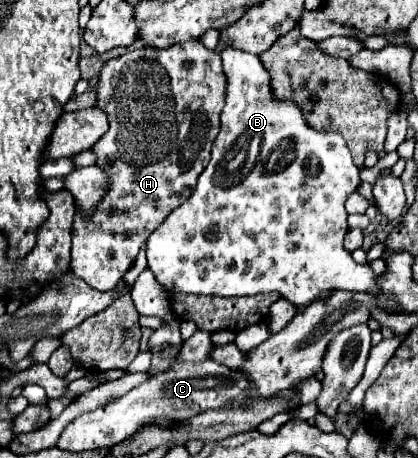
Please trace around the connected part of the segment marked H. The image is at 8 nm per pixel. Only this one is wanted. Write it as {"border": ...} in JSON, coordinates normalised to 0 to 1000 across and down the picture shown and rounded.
{"border":[[[459,85],[445,94],[421,94],[402,107],[364,107],[364,103],[330,103],[316,111],[301,111],[297,120],[263,129],[249,138],[244,155],[239,155],[239,172],[230,186],[230,229],[234,238],[244,238],[258,251],[258,286],[211,325],[230,338],[230,365],[239,365],[254,386],[258,386],[258,413],[244,430],[244,439],[234,439],[230,456],[201,474],[191,456],[182,456],[177,465],[177,496],[172,496],[172,592],[201,609],[215,627],[234,631],[234,635],[263,635],[292,605],[297,596],[321,579],[325,557],[335,548],[335,539],[344,535],[344,526],[354,522],[354,513],[421,456],[431,452],[455,426],[459,413],[469,408],[469,386],[478,386],[478,378],[488,373],[488,360],[498,360],[498,334],[507,325],[507,308],[517,303],[522,286],[526,286],[526,247],[536,238],[536,221],[541,221],[541,190],[545,190],[545,172],[536,168],[536,151],[526,142],[526,116],[517,107],[493,107],[488,94],[478,85]]]}

